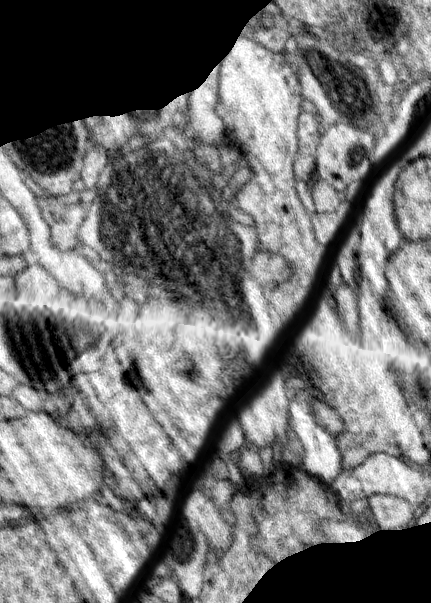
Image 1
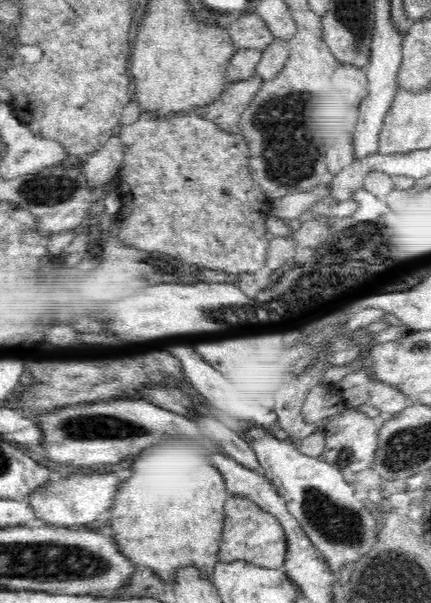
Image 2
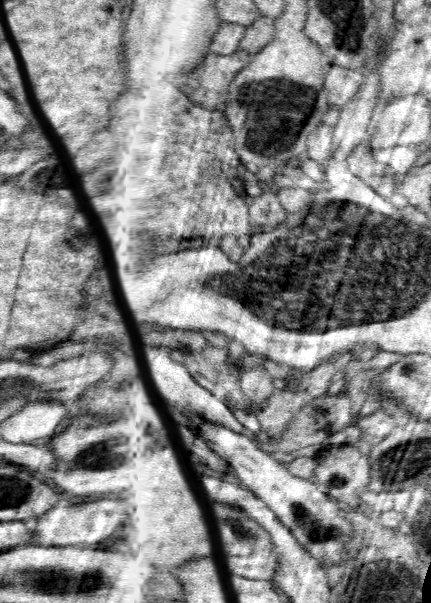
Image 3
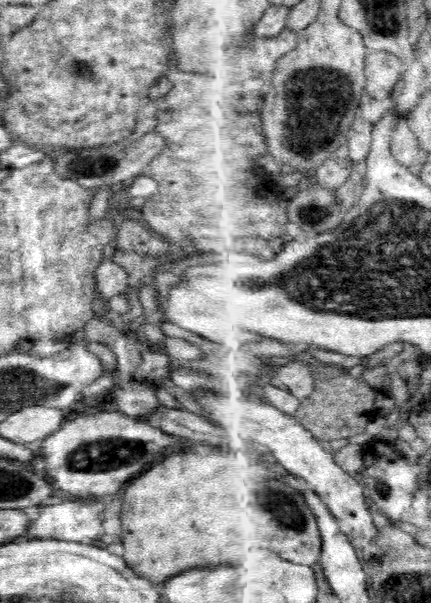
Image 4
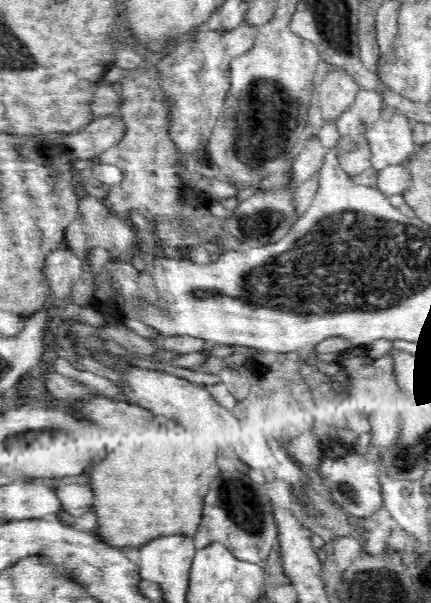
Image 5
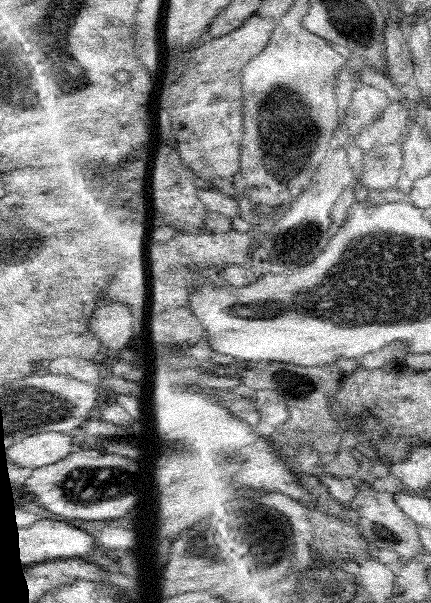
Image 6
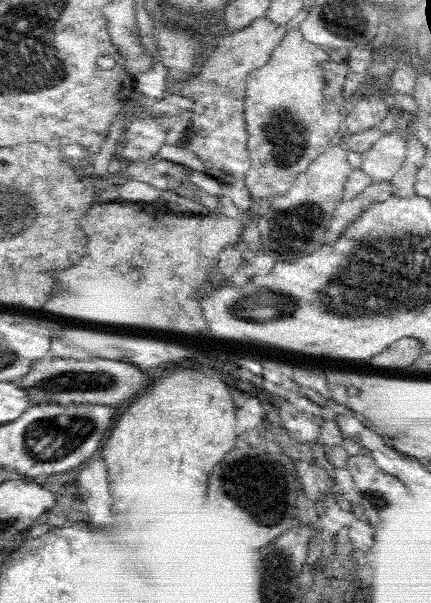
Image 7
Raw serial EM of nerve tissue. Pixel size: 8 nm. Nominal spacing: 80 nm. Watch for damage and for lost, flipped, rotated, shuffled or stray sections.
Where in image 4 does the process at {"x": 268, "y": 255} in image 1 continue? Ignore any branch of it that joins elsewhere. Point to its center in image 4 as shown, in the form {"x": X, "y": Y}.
{"x": 299, "y": 377}

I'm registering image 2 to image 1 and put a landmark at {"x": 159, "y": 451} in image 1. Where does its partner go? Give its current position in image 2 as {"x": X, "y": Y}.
{"x": 151, "y": 183}

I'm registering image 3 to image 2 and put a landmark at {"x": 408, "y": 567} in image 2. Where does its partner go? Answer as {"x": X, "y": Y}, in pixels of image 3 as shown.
{"x": 402, "y": 577}

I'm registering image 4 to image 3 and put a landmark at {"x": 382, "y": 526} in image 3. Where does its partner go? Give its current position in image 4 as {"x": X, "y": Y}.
{"x": 419, "y": 537}

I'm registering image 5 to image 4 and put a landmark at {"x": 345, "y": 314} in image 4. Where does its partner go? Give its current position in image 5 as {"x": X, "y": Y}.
{"x": 280, "y": 315}

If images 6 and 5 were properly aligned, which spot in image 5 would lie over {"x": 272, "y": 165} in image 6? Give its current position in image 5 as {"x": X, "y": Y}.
{"x": 244, "y": 152}

